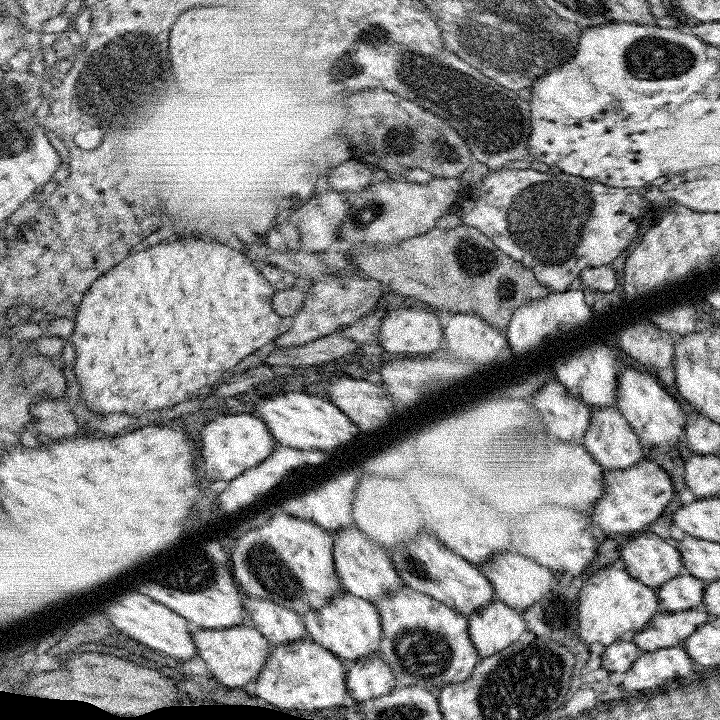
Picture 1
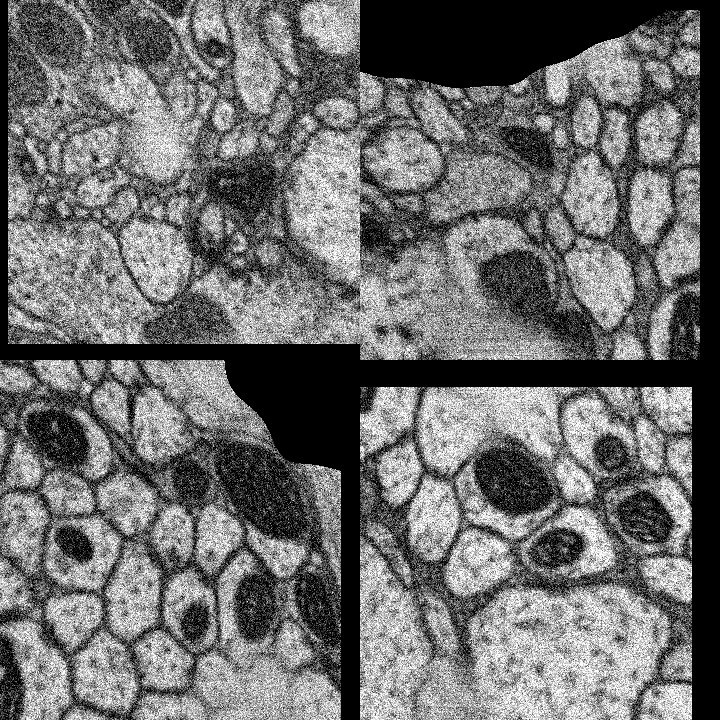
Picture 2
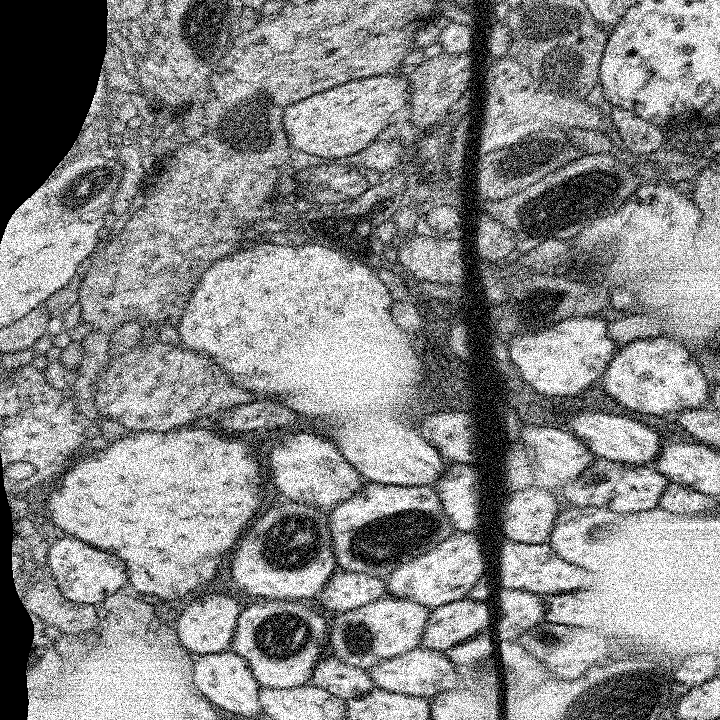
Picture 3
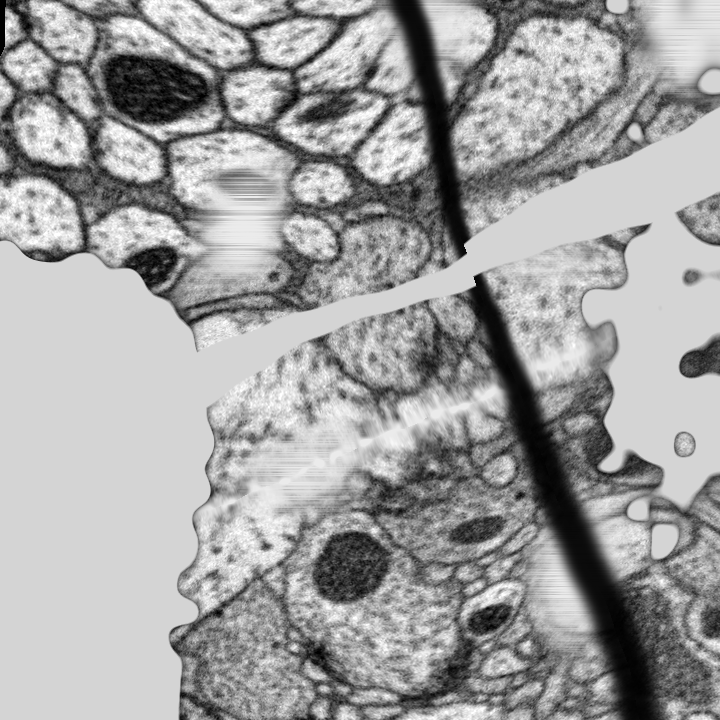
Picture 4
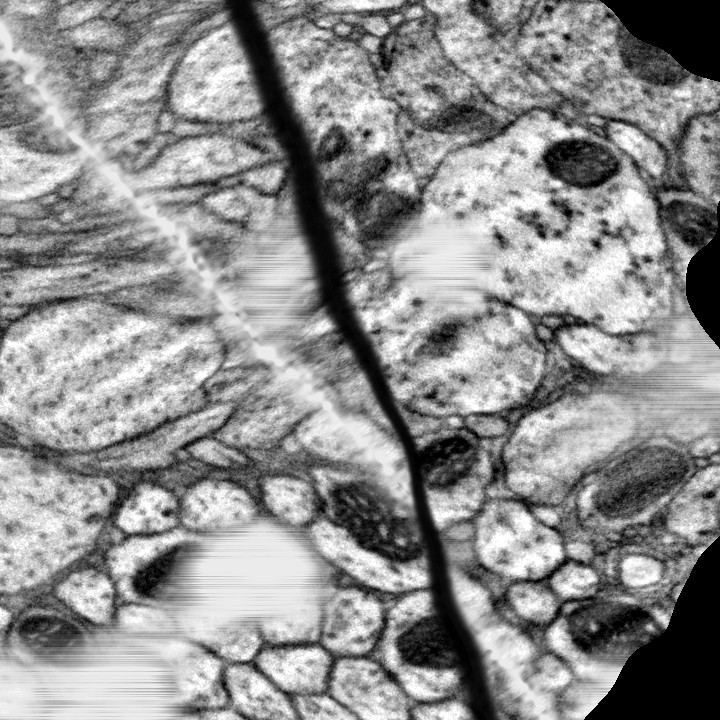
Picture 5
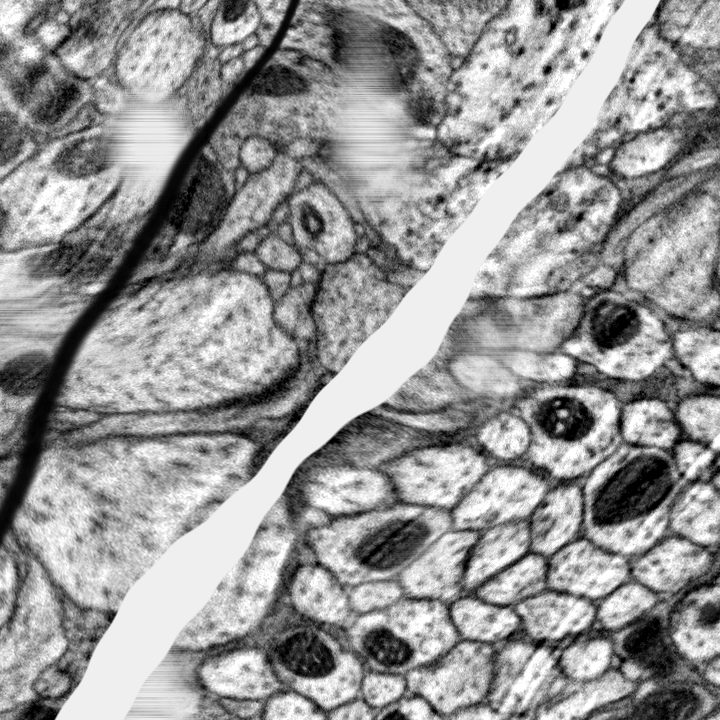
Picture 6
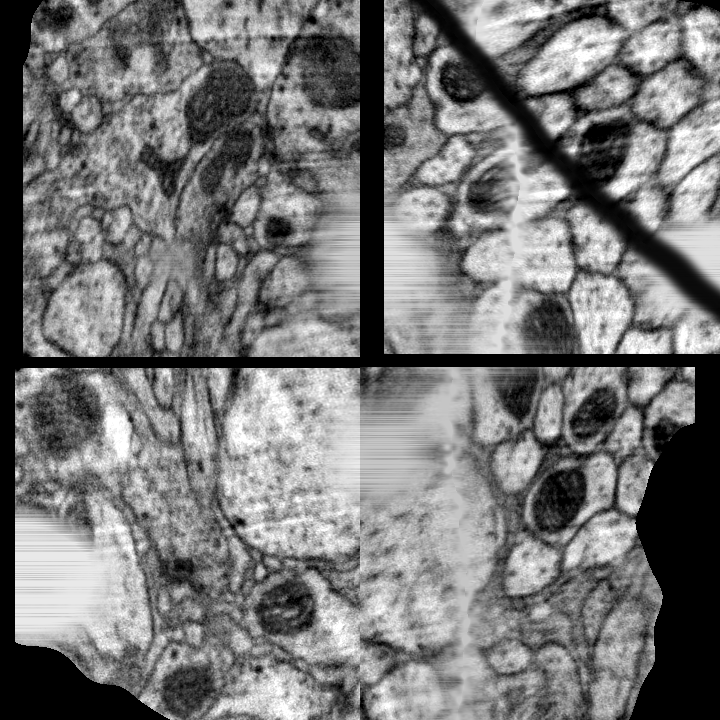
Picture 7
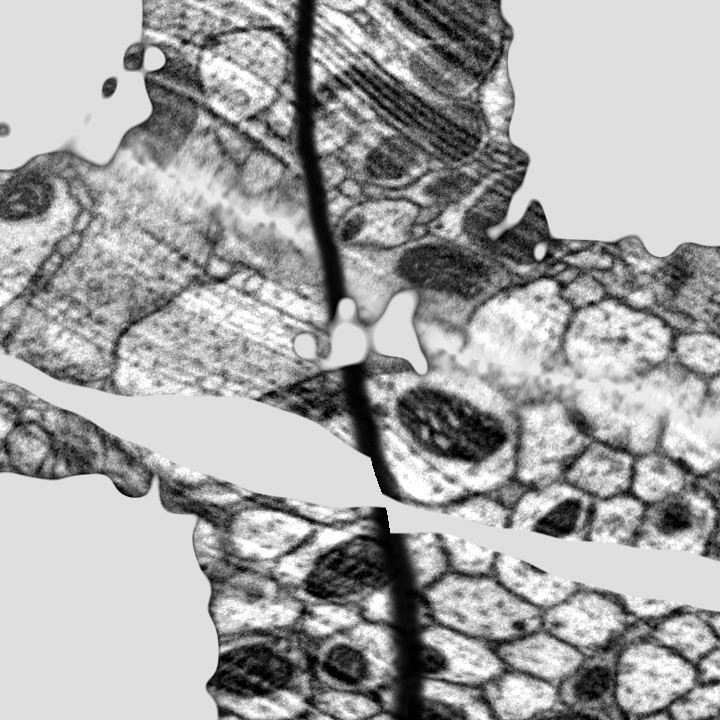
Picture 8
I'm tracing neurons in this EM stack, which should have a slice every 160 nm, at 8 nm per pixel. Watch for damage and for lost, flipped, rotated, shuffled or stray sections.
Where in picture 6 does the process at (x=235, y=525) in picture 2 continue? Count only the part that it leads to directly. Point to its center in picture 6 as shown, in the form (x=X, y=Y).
(x=584, y=660)

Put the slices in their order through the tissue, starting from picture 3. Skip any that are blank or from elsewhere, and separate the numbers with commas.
3, 2, 8, 1, 7, 5, 6, 4

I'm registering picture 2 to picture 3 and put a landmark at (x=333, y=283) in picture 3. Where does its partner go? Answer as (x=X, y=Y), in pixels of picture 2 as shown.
(x=315, y=194)

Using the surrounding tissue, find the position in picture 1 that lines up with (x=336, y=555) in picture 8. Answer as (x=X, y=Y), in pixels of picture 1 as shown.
(x=281, y=475)

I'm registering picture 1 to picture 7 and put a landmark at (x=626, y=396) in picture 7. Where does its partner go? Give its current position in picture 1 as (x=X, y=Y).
(x=317, y=620)

